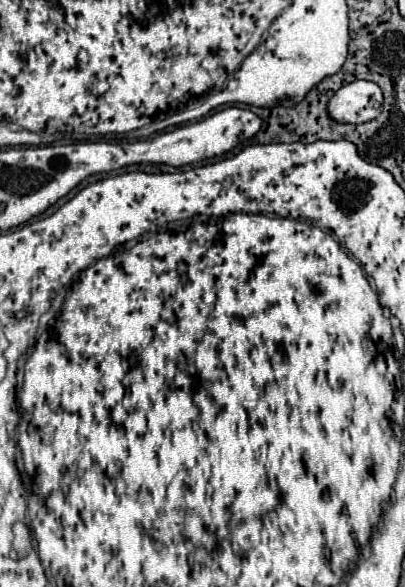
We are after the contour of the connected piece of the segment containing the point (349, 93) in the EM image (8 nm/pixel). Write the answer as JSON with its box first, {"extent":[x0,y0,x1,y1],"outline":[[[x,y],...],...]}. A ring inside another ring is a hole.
{"extent":[327,81,383,125],"outline":[[[373,81],[343,85],[329,101],[327,113],[337,123],[361,125],[375,119],[383,107],[383,93]]]}

